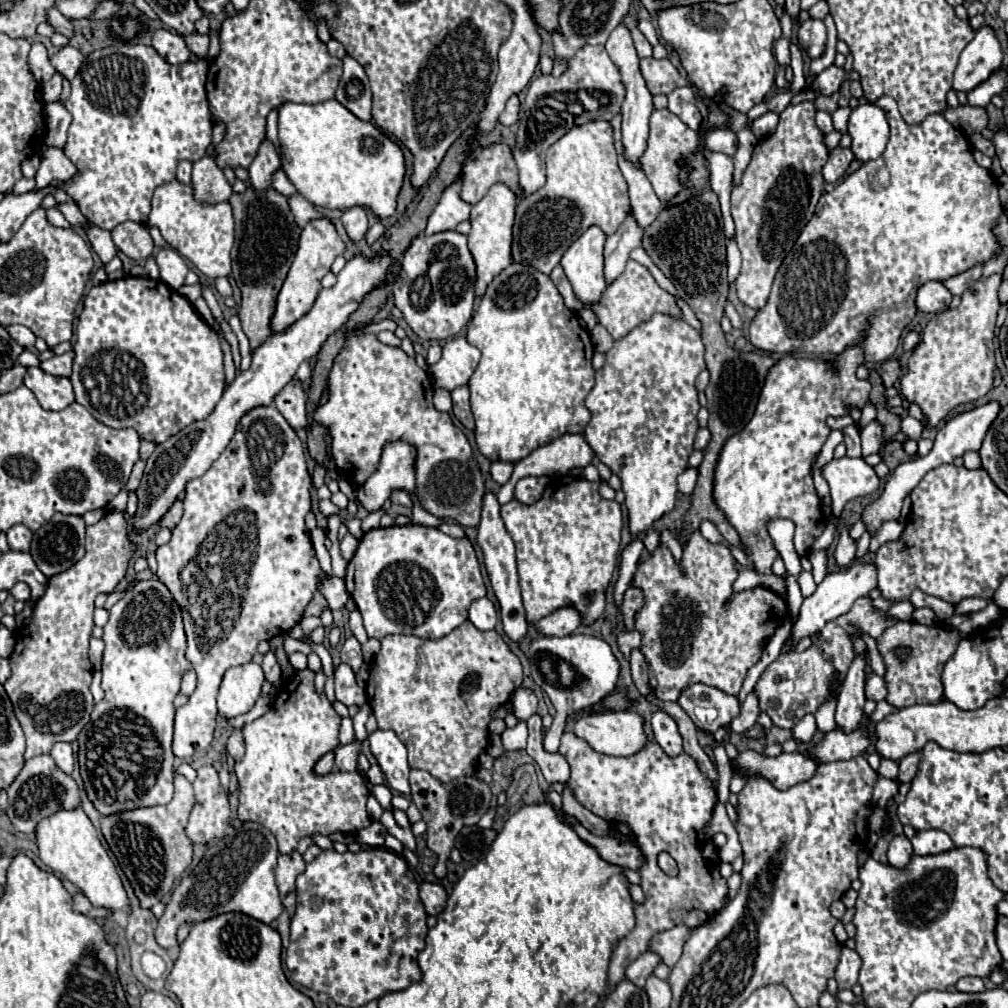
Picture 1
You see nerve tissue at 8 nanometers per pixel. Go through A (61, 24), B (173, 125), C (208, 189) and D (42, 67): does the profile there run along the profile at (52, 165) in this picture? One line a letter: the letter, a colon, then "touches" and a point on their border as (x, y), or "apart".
A: apart
B: touches (73, 163)
C: apart
D: apart

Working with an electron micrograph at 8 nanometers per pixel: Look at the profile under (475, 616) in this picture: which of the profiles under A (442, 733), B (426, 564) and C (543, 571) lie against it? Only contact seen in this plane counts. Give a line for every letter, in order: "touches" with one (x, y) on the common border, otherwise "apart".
A: touches (477, 627)
B: touches (470, 603)
C: apart

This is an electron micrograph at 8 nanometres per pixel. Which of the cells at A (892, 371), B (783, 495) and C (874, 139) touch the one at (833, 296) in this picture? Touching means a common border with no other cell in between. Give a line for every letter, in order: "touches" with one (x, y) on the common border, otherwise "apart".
A: touches (884, 361)
B: touches (805, 355)
C: touches (888, 135)

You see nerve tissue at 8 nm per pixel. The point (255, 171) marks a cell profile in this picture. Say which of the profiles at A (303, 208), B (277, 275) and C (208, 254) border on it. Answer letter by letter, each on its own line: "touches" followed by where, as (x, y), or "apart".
A: apart
B: touches (255, 189)
C: apart

